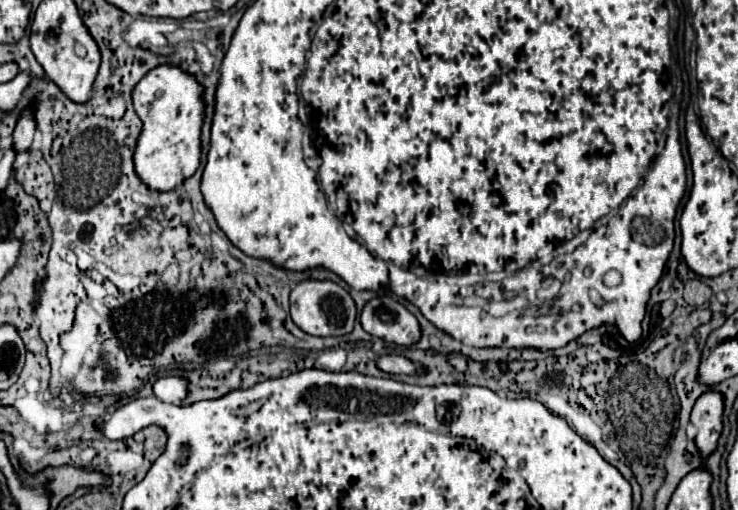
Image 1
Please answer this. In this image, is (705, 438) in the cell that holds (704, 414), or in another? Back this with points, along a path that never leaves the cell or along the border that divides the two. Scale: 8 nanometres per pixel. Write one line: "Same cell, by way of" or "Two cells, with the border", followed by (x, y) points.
Same cell, by way of (705, 426)

